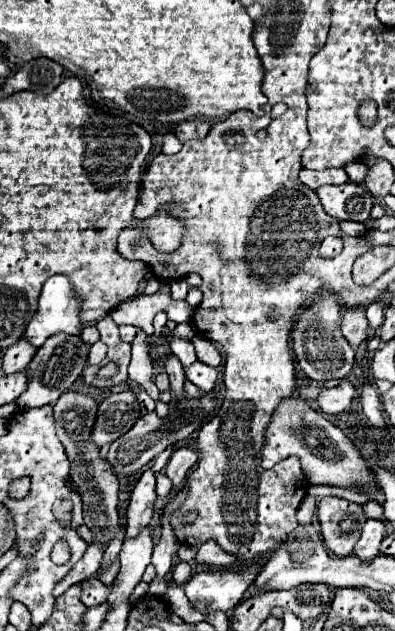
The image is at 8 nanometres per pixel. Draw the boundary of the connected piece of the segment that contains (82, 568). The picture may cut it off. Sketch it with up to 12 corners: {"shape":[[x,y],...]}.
{"shape":[[89,545],[85,555],[55,586],[53,596],[93,577],[99,571],[103,547]]}

